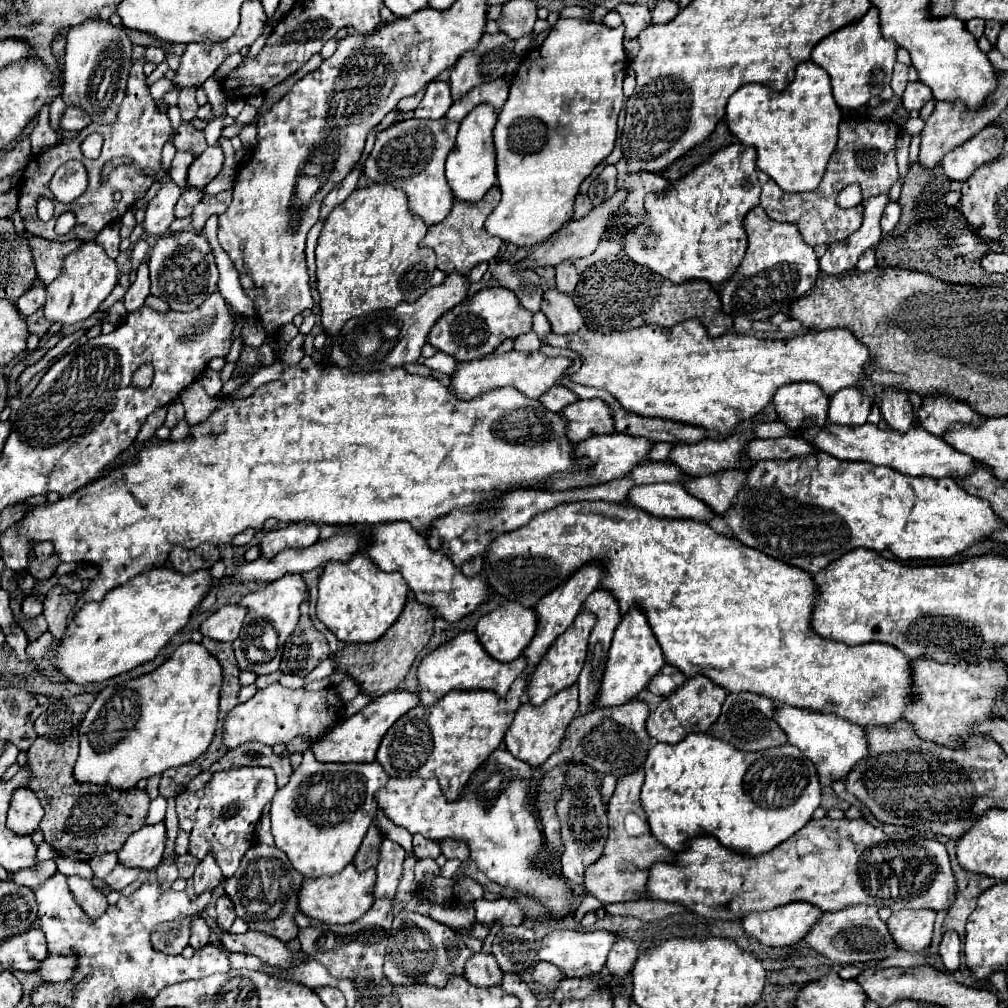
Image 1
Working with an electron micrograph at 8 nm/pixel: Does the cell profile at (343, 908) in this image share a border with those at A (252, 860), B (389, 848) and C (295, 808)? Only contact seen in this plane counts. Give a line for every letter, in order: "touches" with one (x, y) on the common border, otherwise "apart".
A: touches (298, 894)
B: touches (374, 883)
C: touches (328, 875)

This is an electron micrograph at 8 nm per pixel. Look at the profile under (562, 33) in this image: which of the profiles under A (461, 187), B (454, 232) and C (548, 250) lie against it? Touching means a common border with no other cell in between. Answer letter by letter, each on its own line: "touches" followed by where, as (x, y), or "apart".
A: touches (495, 149)
B: touches (490, 213)
C: touches (552, 234)

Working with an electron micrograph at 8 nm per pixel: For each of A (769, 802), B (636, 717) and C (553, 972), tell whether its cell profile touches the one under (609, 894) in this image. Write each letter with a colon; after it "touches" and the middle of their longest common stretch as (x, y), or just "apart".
A: touches (647, 817)
B: touches (630, 772)
C: apart

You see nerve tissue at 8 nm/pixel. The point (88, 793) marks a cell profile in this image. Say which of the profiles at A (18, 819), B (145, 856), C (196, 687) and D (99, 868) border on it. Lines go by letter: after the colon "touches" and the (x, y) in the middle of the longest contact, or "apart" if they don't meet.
A: touches (39, 802)
B: touches (128, 837)
C: touches (93, 783)
D: touches (101, 853)

